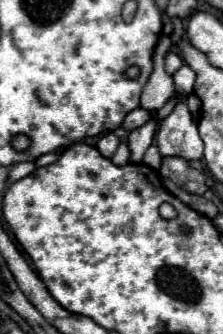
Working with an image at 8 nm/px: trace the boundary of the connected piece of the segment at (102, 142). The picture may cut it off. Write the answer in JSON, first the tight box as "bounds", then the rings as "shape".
{"bounds":[96,132,120,158],"shape":[[[106,132],[106,134],[98,140],[96,148],[100,150],[100,154],[102,154],[104,158],[112,158],[114,152],[116,152],[116,148],[118,148],[118,144],[120,144],[120,140],[118,140],[112,132]]]}

